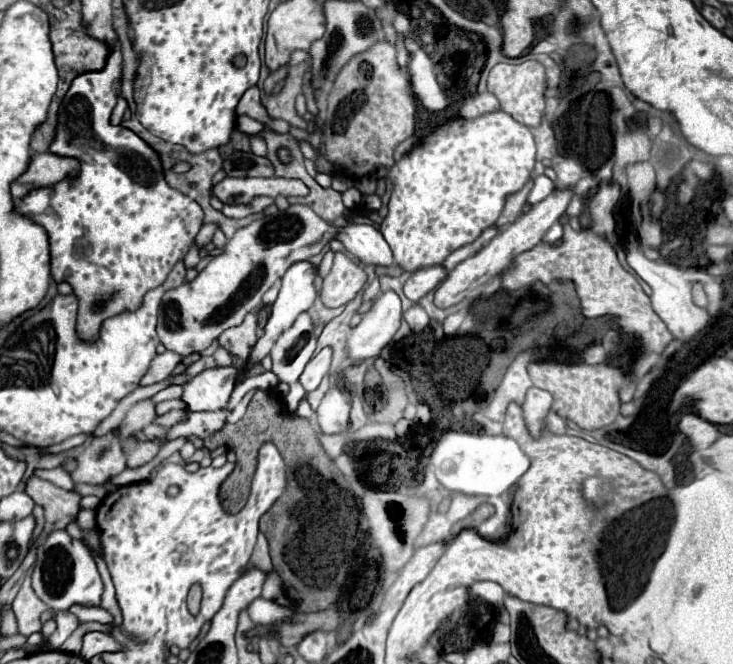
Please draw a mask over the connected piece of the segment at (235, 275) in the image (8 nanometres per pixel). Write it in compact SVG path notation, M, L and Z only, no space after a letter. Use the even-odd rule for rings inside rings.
M291 205L273 217L261 217L251 225L239 229L227 241L225 251L211 259L211 263L191 281L163 295L157 319L157 335L165 349L187 357L207 349L225 329L235 327L243 317L257 309L265 291L279 281L285 271L299 261L311 259L325 249L331 239L339 239L351 255L369 265L393 265L393 253L383 235L373 225L335 227L325 223L307 205Z

